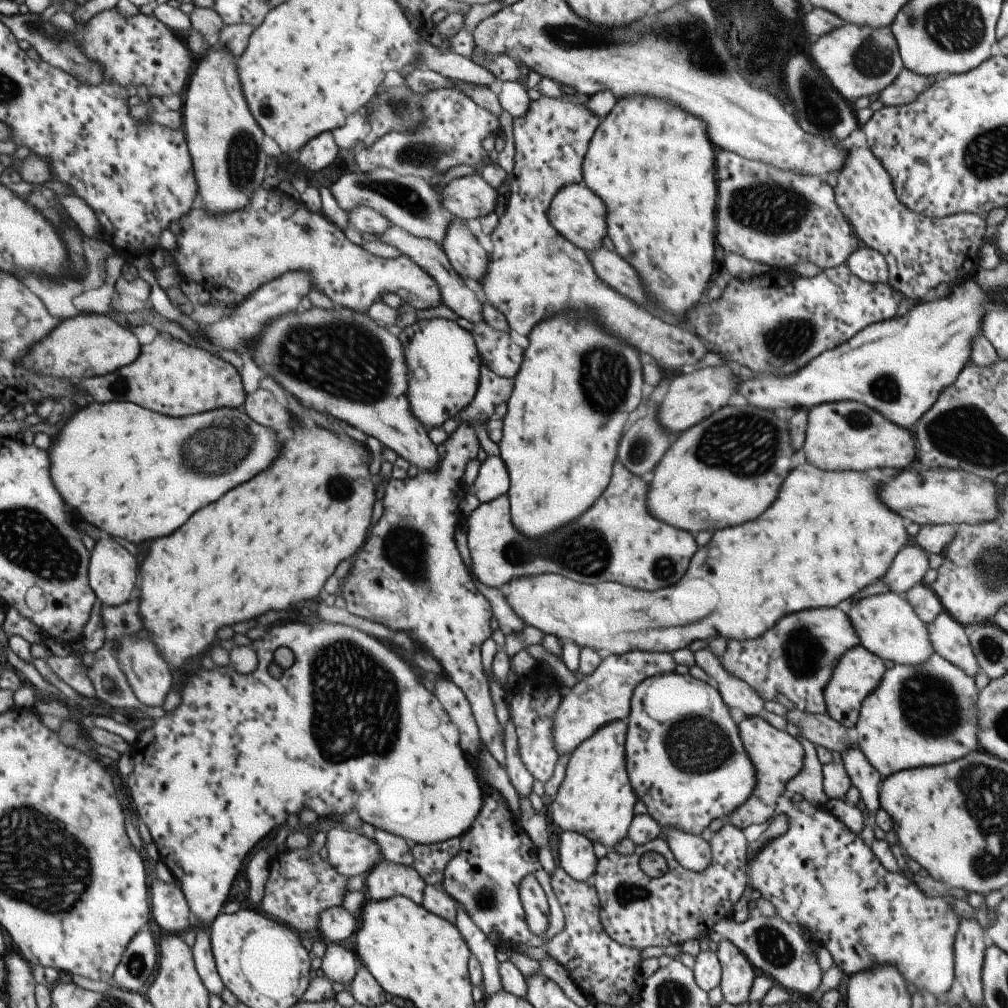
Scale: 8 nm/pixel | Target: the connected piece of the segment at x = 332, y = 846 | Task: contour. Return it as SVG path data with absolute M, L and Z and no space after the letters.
M334 827L325 834L326 861L345 878L369 872L382 860L379 845L360 831L349 832Z

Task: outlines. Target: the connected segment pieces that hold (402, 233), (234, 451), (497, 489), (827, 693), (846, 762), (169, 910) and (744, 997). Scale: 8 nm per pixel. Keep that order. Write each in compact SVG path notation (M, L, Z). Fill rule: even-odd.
M391 226L389 230L385 230L383 234L378 235L377 241L383 242L389 246L397 248L401 255L405 255L410 258L423 272L429 274L437 284L439 288L439 294L441 294L441 303L445 305L449 310L453 310L455 314L471 322L472 324L483 324L483 316L481 316L481 310L483 305L473 293L473 290L463 282L461 277L451 268L445 253L439 244L435 244L433 240L427 240L425 238L417 238L412 234L409 234L407 230L403 230L401 227Z
M91 402L69 416L56 431L47 456L53 486L59 496L99 530L135 544L175 532L193 512L267 470L281 448L273 430L255 424L241 410L227 408L185 418L169 418L131 402ZM203 440L209 440L209 444L203 446Z
M489 454L479 465L475 482L471 484L469 491L480 503L491 502L497 496L506 494L509 488L507 480L509 480L509 476L507 476L507 470L505 470L501 458Z
M860 644L841 654L841 658L837 660L831 672L829 682L823 688L827 716L838 722L843 728L853 728L858 718L861 702L865 696L875 690L885 670L883 660L865 650Z
M856 745L843 750L840 757L845 774L853 787L858 790L861 802L865 806L864 812L868 815L867 822L872 822L871 819L879 808L877 783L882 777L871 764L866 762L865 756Z
M153 880L149 888L151 918L163 933L184 934L191 927L190 910L179 884Z
M721 940L715 952L720 964L721 976L718 986L722 1000L737 1006L749 1000L749 988L756 977L747 957L731 942Z

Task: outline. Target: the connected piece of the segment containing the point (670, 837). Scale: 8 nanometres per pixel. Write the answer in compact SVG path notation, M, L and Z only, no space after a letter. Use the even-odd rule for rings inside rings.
M663 828L662 831L669 850L683 868L693 872L703 872L707 868L713 854L710 844L701 836L693 836L677 828Z

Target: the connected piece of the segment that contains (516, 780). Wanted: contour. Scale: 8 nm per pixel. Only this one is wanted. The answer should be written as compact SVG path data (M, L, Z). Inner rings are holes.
M507 720L502 727L502 737L505 754L505 772L511 786L515 789L517 796L529 796L531 792L531 784L533 784L533 776L523 764L521 764L521 756L519 756L519 748L517 748L517 738L515 734L515 726L511 720Z

